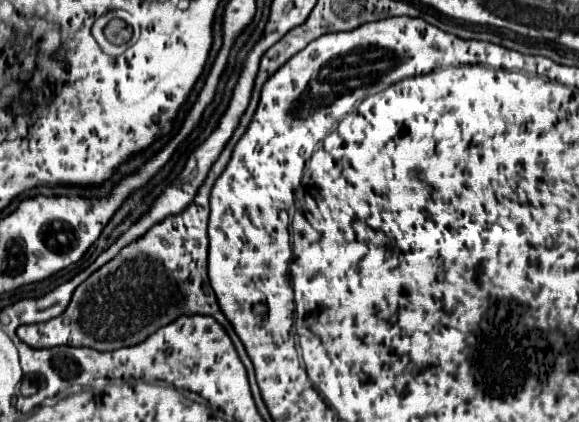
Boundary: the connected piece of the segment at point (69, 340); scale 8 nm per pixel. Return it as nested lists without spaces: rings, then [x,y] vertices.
[[[246,118],[236,130],[236,138],[228,142],[220,160],[214,164],[198,196],[186,212],[170,216],[154,226],[138,242],[126,246],[114,260],[96,270],[86,282],[82,282],[66,312],[42,324],[30,324],[18,328],[18,338],[32,348],[52,346],[88,346],[94,350],[118,350],[124,346],[136,346],[144,342],[158,328],[168,326],[180,316],[212,316],[224,330],[234,336],[234,330],[222,314],[214,290],[208,286],[208,214],[210,192],[216,178],[224,172],[234,144],[246,130]]]

